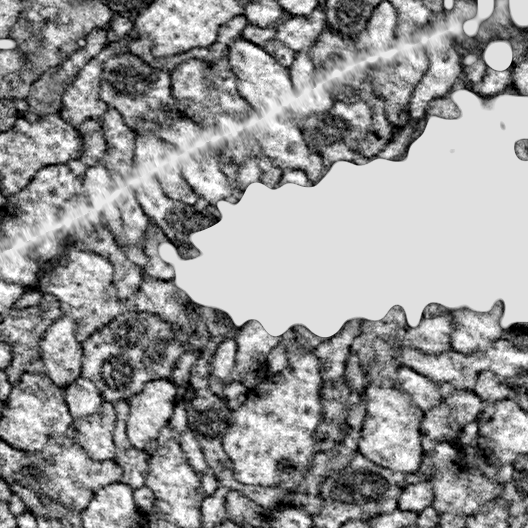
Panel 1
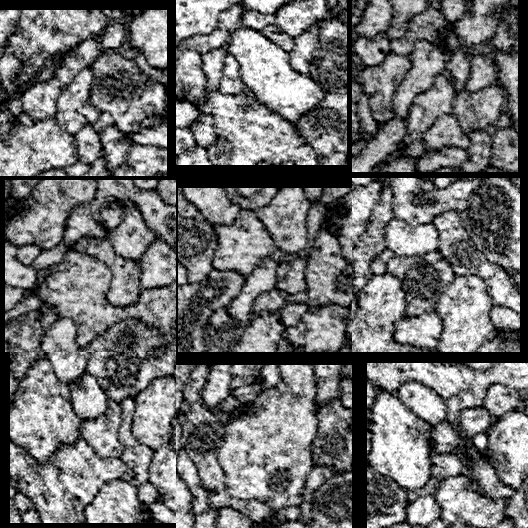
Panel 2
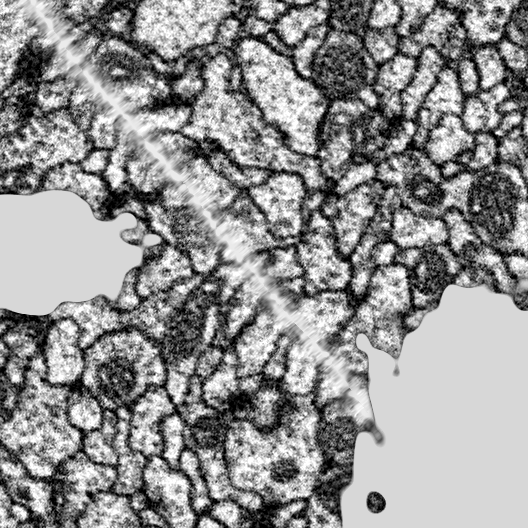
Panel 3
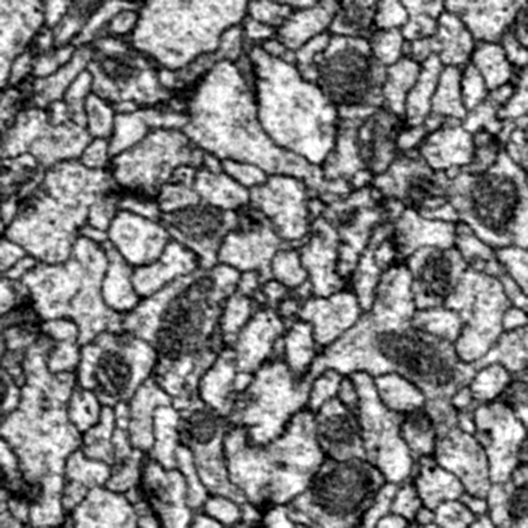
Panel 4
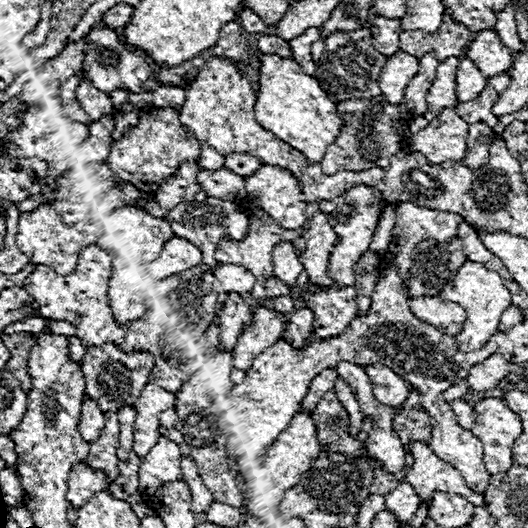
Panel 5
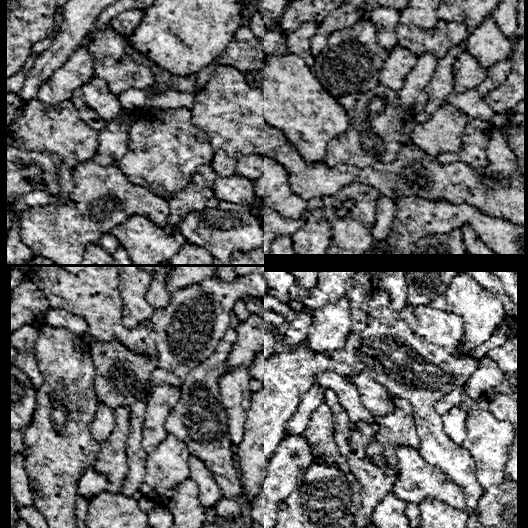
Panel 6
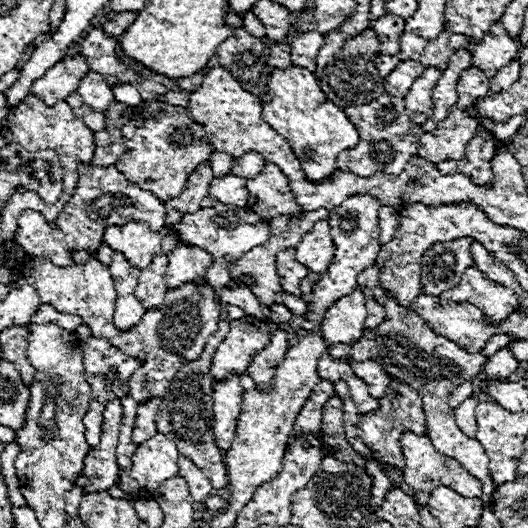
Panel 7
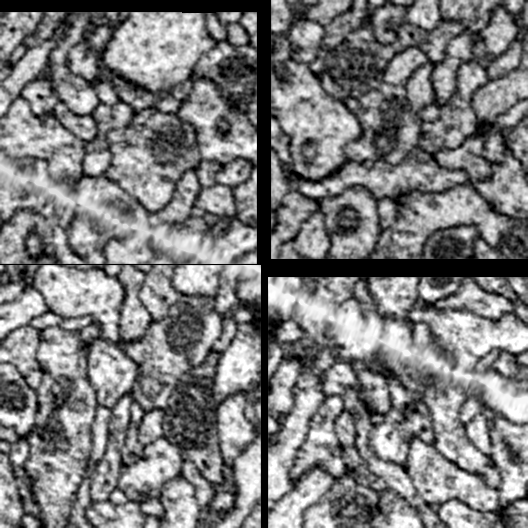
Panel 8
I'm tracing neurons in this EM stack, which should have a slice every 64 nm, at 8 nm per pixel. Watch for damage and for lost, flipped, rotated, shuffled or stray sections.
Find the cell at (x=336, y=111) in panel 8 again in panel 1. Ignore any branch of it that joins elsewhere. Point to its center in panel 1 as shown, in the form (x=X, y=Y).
(x=261, y=80)

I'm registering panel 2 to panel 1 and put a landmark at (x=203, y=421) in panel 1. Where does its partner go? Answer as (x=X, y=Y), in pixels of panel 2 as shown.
(x=198, y=435)

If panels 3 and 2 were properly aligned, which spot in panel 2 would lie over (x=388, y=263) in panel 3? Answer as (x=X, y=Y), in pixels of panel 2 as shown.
(x=382, y=269)

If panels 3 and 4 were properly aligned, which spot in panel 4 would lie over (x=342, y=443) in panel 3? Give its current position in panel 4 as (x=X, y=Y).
(x=338, y=439)

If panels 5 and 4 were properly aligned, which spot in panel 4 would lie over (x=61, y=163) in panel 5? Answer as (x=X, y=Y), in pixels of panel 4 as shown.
(x=56, y=158)

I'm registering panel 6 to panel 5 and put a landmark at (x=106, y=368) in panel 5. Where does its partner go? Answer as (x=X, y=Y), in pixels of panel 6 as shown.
(x=114, y=365)

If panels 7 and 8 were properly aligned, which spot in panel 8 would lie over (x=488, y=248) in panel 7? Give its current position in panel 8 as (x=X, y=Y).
(x=486, y=239)

